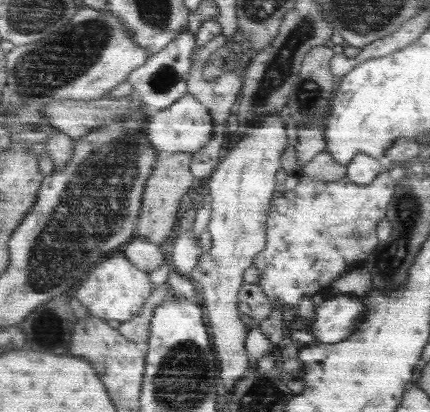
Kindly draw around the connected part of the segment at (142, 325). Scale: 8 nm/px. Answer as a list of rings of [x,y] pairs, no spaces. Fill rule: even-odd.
[[[169,283],[157,287],[155,292],[153,292],[153,296],[145,304],[143,312],[136,319],[122,322],[118,330],[132,342],[148,342],[152,338],[152,322],[155,311],[165,302],[169,293],[171,293],[171,285]]]

